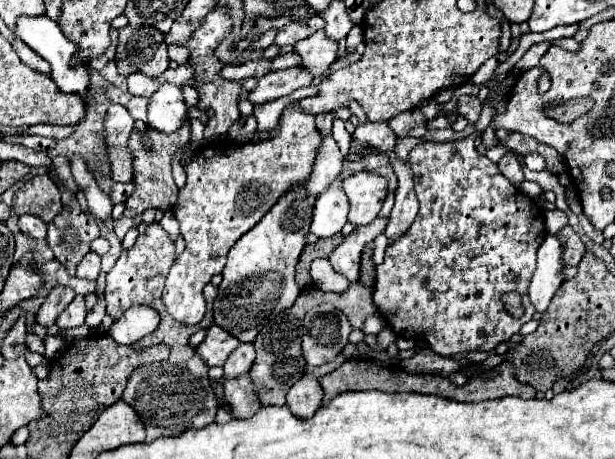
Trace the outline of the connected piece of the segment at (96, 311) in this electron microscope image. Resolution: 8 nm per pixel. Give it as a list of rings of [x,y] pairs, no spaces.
[[[98,295],[98,303],[96,303],[96,307],[94,307],[92,311],[88,311],[88,315],[86,315],[86,327],[88,327],[88,329],[98,327],[104,315],[106,315],[106,301],[104,301],[102,295]]]

